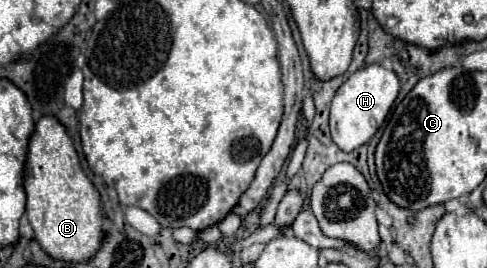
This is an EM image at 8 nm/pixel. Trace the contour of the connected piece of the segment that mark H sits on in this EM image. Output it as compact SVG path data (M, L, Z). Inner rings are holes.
M367 64L367 66L359 68L337 90L337 94L331 102L329 122L331 122L333 142L343 152L351 152L351 150L367 144L373 138L373 134L377 132L377 128L383 124L397 94L399 94L399 78L391 68L381 66L381 64Z

